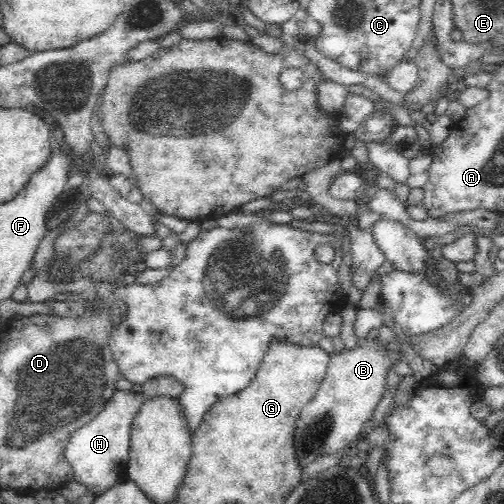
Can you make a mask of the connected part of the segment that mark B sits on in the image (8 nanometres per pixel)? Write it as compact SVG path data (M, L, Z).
M359 341L354 350L334 351L326 375L312 400L303 406L297 418L292 447L298 465L304 468L319 456L351 449L361 439L363 424L372 416L384 388L386 372L392 361L386 356L386 342Z

